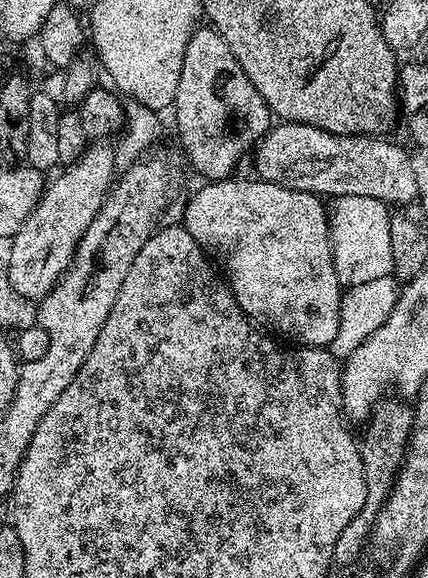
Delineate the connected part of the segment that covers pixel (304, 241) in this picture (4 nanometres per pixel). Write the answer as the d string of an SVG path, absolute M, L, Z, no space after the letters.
M258 178L235 179L212 180L197 189L183 212L182 227L213 257L252 322L292 345L327 348L339 326L341 285L333 266L331 226L324 201L313 192L293 190L284 184L268 184Z

